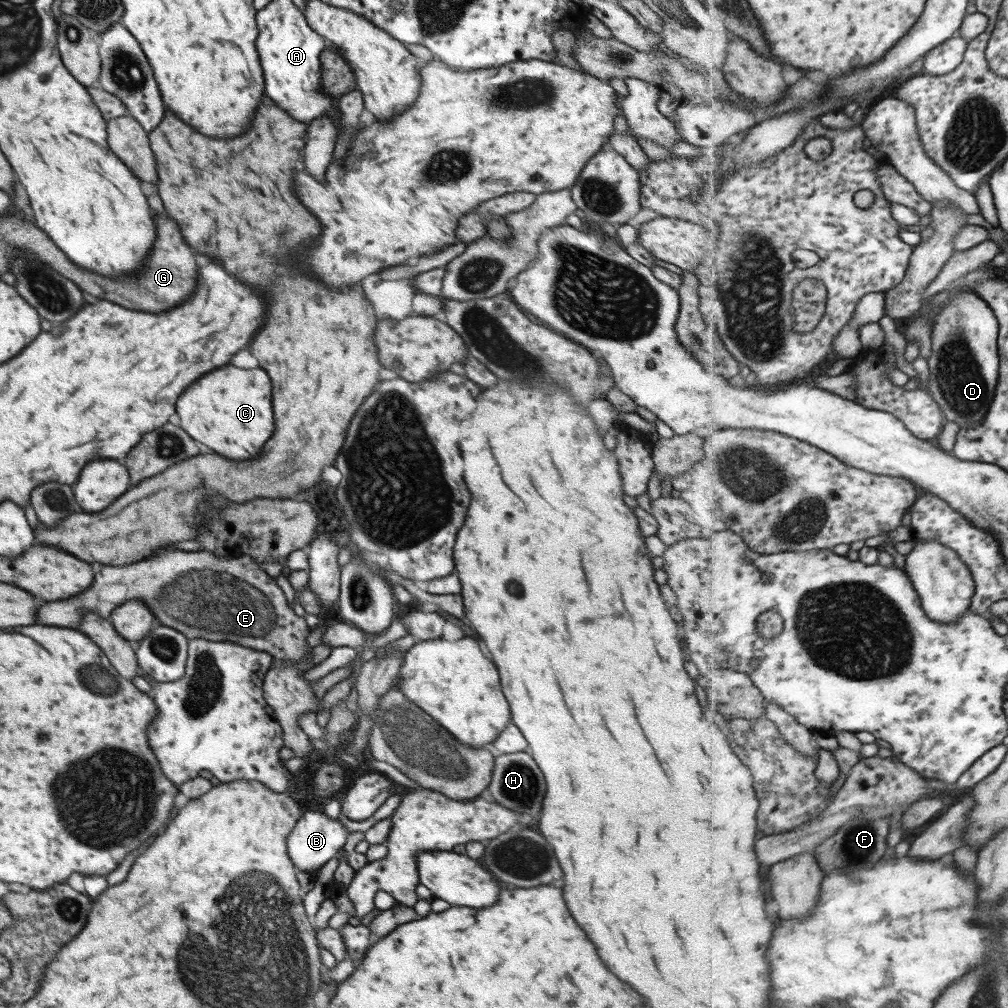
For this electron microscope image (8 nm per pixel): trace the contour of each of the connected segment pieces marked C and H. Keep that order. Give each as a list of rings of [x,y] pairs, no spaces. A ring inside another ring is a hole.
[[[223,366],[205,374],[177,398],[175,412],[179,416],[179,426],[193,440],[231,460],[257,456],[259,448],[273,432],[271,386],[261,368],[243,370],[237,366]]]
[[[512,752],[494,757],[491,781],[485,790],[491,801],[519,814],[535,814],[542,805],[545,782],[542,772],[526,752]]]

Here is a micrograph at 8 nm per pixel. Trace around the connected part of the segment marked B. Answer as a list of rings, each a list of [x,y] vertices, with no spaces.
[[[304,811],[294,824],[290,835],[286,840],[289,858],[294,867],[301,872],[311,874],[319,869],[328,860],[335,856],[339,848],[342,848],[348,832],[338,819],[328,818],[323,811]]]

